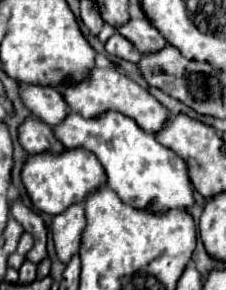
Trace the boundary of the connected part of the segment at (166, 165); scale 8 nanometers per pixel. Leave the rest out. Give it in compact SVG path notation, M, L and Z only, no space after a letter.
M106 111L94 119L84 119L78 113L70 113L64 121L52 127L52 131L64 147L86 147L92 151L104 167L106 185L114 189L124 203L148 207L154 199L152 211L186 209L194 203L186 163L178 159L174 151L160 145L152 133L142 131L130 117L118 111Z

